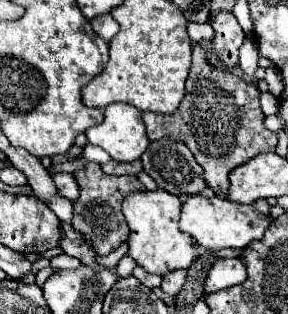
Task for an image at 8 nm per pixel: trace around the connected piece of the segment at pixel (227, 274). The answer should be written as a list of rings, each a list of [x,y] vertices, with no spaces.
[[[218,258],[204,282],[204,294],[218,292],[236,284],[242,284],[246,280],[246,264],[240,258]]]

